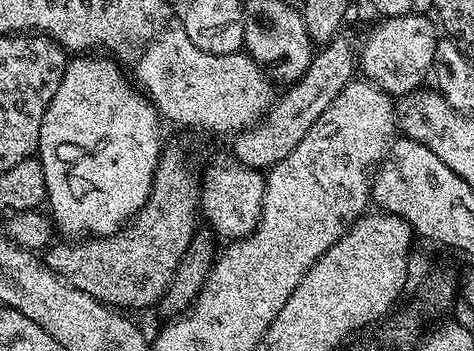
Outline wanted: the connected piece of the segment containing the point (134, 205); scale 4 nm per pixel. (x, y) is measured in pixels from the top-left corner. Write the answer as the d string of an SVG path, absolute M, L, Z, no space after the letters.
M77 54L66 63L63 82L47 106L36 150L47 182L47 208L56 231L65 235L62 237L114 236L137 215L153 188L157 160L163 151L163 144L157 141L157 123L157 109L134 87L116 59L105 54Z

